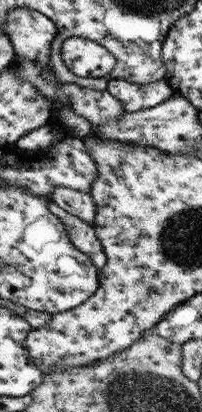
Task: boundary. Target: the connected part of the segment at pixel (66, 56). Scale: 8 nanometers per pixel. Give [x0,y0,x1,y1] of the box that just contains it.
[59,39,116,77]

